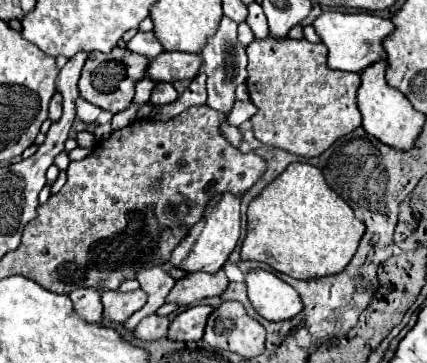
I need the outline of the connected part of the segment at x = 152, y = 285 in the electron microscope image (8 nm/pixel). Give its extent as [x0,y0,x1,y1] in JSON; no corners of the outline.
[126,262,176,330]

